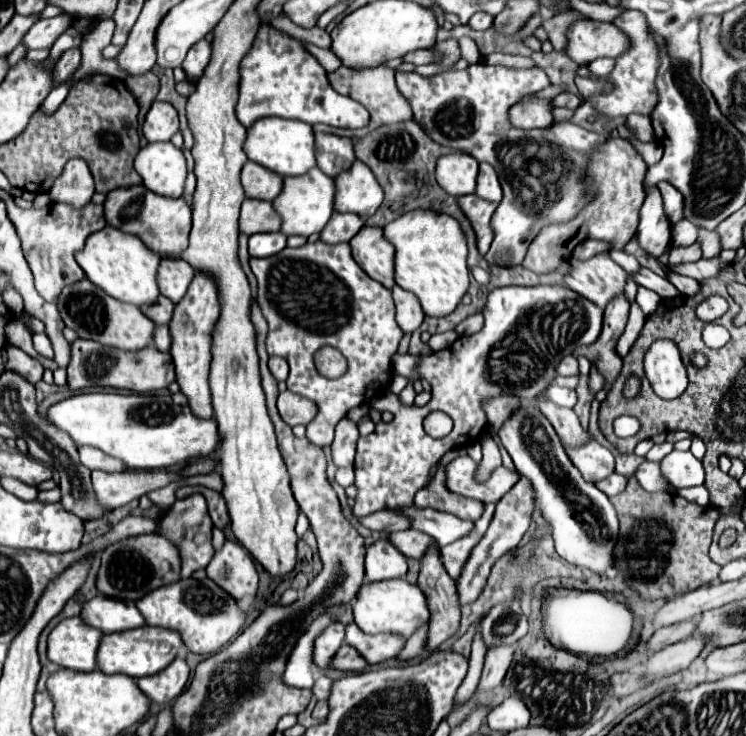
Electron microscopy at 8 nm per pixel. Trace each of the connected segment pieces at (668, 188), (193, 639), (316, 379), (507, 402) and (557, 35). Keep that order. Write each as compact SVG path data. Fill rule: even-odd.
M658 183L658 189L662 193L664 199L664 211L668 215L668 219L674 223L678 219L682 219L682 193L678 193L678 189L674 189L670 183Z
M180 579L174 585L154 589L154 593L148 593L146 597L142 597L142 601L136 601L136 607L140 609L148 625L178 631L184 645L198 655L218 653L234 635L238 635L238 631L246 623L246 613L238 607L236 599L210 579Z
M316 241L298 249L286 247L278 255L250 259L250 267L258 279L256 301L268 321L266 351L270 357L278 355L288 361L288 391L314 401L318 407L316 417L306 425L308 441L318 447L330 445L334 427L350 409L388 391L392 355L404 335L394 319L392 293L366 277L354 263L348 243L326 245ZM324 345L338 349L348 361L348 371L338 379L326 379L314 367L314 353Z
M496 397L484 403L486 415L488 415L488 431L492 437L498 435L498 431L502 429L502 423L506 423L506 419L510 415L514 415L514 411L518 411L518 407L522 405L522 401L518 397Z
M568 11L568 13L556 13L552 19L546 19L542 27L548 33L548 41L556 51L562 51L566 45L566 29L574 23L574 19L582 19L584 15L578 11Z

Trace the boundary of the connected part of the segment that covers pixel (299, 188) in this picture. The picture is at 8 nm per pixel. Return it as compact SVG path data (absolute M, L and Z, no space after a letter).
M318 167L310 169L306 175L300 177L286 177L282 193L272 201L274 209L278 209L282 217L282 233L304 237L320 233L334 213L334 193L336 193L334 179L326 177Z

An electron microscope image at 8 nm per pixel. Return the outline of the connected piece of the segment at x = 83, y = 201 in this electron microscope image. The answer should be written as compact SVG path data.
M70 159L48 195L54 203L68 203L74 209L82 209L84 205L88 205L94 195L94 181L86 161Z

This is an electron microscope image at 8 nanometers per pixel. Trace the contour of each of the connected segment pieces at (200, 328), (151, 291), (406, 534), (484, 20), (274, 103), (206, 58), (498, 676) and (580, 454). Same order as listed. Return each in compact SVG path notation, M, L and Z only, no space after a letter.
M196 271L186 297L176 305L174 317L170 321L170 335L172 335L172 349L170 355L176 365L176 383L180 391L188 399L188 407L196 417L212 419L212 395L208 385L208 373L212 363L212 333L220 317L220 295L218 283L206 271Z
M106 225L102 231L92 233L84 249L76 253L76 261L94 285L98 285L104 293L108 293L118 301L142 307L142 305L154 305L154 301L160 295L156 279L160 257L156 253L150 253L150 249L146 249L146 245L142 245L138 237L122 233L112 225Z
M406 529L406 531L398 531L398 533L390 533L388 539L404 557L412 557L412 559L420 559L422 553L426 551L426 547L430 543L434 543L434 539L430 539L426 533L416 531L416 529Z
M478 11L478 13L474 13L474 15L470 17L470 27L472 27L472 29L480 29L480 31L484 31L484 29L492 27L492 21L494 21L494 17L492 17L490 13Z
M270 25L258 29L250 51L240 61L240 97L236 103L236 117L244 127L250 127L262 117L300 119L308 125L324 123L344 129L366 127L370 121L370 113L358 101L332 89L324 67L298 39L288 37Z
M206 39L198 41L198 45L190 49L190 53L186 55L186 61L182 63L186 75L202 75L202 71L210 63L210 55L212 55L212 43Z
M512 647L488 649L484 671L482 671L482 677L480 677L480 683L478 683L480 691L492 691L502 683L502 679L506 675L506 669L512 661L512 655L514 655Z
M590 441L590 445L584 445L582 449L566 449L566 453L586 481L596 483L614 473L614 455L596 441Z

